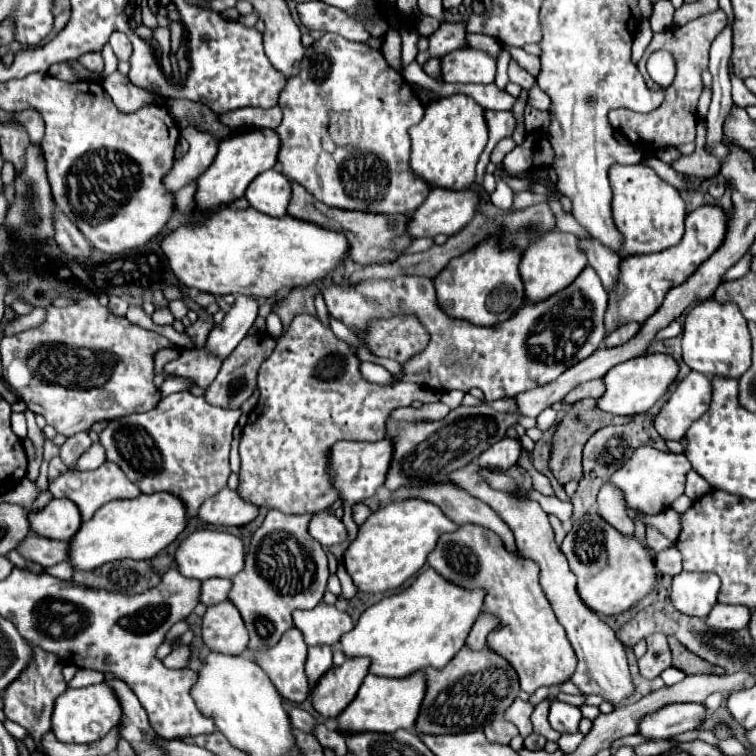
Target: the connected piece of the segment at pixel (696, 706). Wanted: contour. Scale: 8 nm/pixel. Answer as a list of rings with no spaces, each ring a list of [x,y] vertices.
[[[673,703],[661,707],[649,717],[643,717],[639,733],[647,739],[669,739],[697,729],[705,721],[705,717],[707,709],[701,703]]]

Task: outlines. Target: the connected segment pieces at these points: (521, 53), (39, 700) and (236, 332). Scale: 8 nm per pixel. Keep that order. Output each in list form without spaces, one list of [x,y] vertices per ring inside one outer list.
[[[502,44],[511,55],[512,58],[526,71],[528,71],[535,78],[539,75],[541,71],[540,58],[531,54],[526,53],[522,48],[513,47],[509,45]]]
[[[35,645],[31,649],[33,649],[33,655],[27,669],[23,669],[23,673],[1,693],[1,699],[3,699],[3,713],[7,715],[7,719],[25,727],[33,735],[35,743],[39,745],[39,751],[43,753],[41,735],[51,731],[53,703],[67,689],[67,685],[61,675],[59,657],[55,657],[55,653],[43,653],[43,649],[35,649]]]
[[[243,295],[235,297],[235,303],[231,305],[223,323],[215,325],[213,331],[209,333],[207,347],[215,351],[221,359],[225,359],[251,329],[253,321],[257,319],[257,309],[259,309],[257,299]]]

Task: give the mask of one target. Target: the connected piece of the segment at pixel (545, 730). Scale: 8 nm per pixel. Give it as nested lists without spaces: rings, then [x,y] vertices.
[[[543,699],[543,701],[535,707],[535,711],[533,711],[533,715],[531,715],[533,731],[539,733],[539,735],[543,735],[547,741],[559,741],[561,735],[559,735],[559,733],[549,725],[549,721],[547,721],[549,705],[551,705],[551,699]]]

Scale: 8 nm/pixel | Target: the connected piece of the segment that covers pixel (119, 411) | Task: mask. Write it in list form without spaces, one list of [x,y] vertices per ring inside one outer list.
[[[87,297],[63,309],[47,305],[45,311],[47,317],[39,327],[21,331],[13,337],[3,337],[1,363],[3,379],[9,383],[9,387],[19,393],[19,397],[33,413],[43,415],[57,433],[71,437],[79,431],[89,431],[97,421],[109,421],[115,417],[149,411],[161,401],[161,393],[153,383],[153,357],[159,349],[171,345],[165,337],[137,327],[125,317],[113,315],[107,307],[101,307],[95,297]]]

